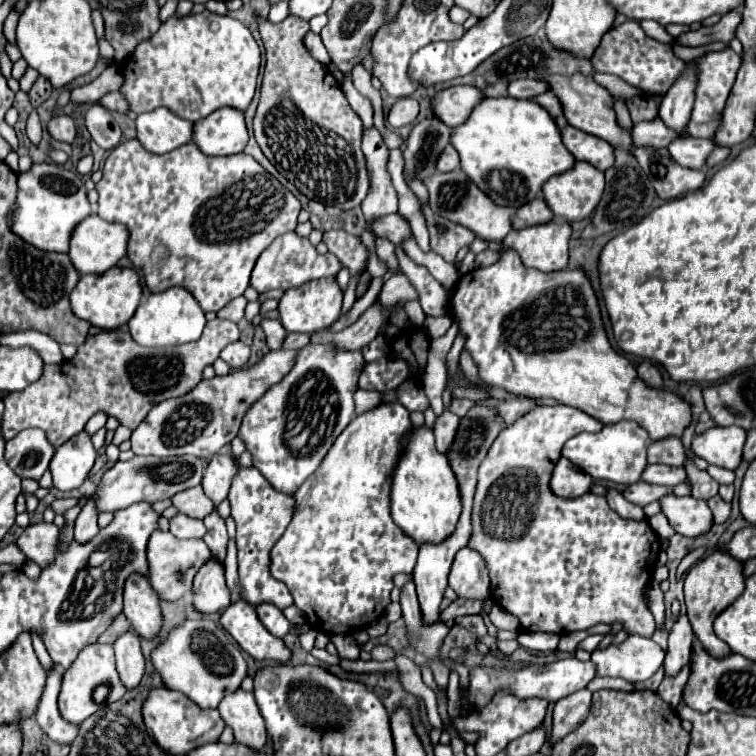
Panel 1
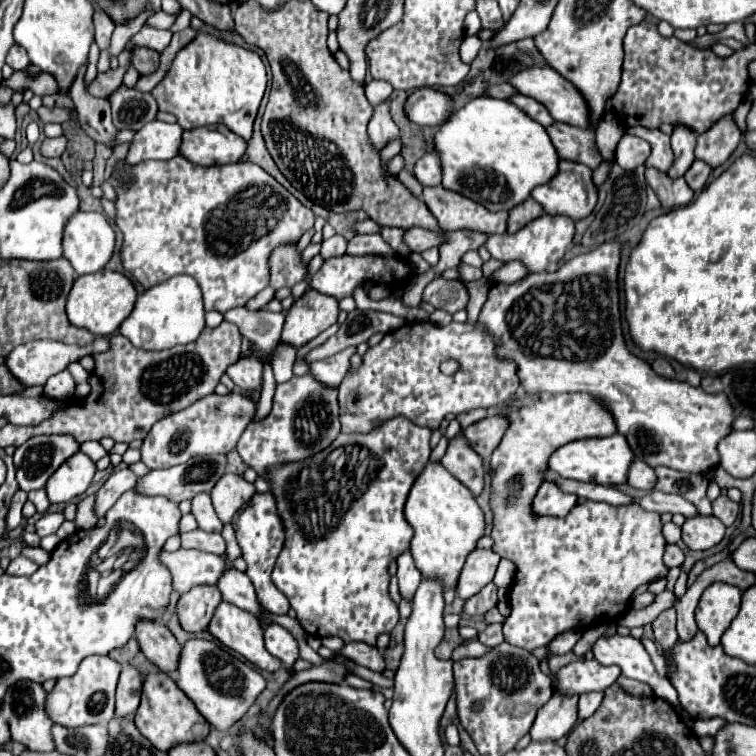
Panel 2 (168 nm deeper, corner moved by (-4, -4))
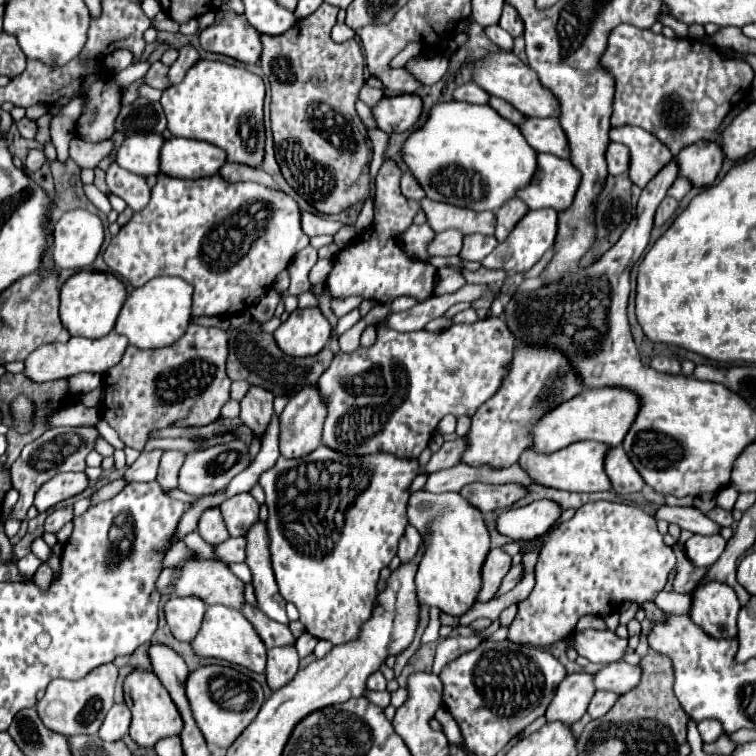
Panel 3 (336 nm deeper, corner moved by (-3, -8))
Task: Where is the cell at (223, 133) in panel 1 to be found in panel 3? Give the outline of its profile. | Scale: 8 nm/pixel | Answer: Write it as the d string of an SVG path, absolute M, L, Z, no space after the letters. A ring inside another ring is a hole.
M169 138L161 150L161 172L175 178L205 178L225 164L225 150L203 140Z

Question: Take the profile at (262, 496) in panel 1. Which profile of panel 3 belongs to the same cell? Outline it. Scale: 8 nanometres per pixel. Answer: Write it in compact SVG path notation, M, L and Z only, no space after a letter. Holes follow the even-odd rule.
M257 520L245 534L245 540L247 540L245 564L249 566L251 576L253 576L253 588L255 588L259 608L269 618L273 618L281 624L289 624L289 618L285 614L285 600L279 594L275 576L273 576L273 568L271 568L267 522Z

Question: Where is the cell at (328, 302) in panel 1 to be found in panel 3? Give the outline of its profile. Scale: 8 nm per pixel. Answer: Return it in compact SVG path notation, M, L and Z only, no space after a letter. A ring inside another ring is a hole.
M319 308L295 310L275 330L275 340L289 356L311 356L327 346L331 324Z

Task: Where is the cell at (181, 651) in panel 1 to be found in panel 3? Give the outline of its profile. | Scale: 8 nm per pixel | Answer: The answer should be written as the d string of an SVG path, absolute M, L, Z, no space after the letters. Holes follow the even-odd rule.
M207 664L193 670L185 680L185 694L191 704L193 718L205 740L223 748L235 742L235 738L249 726L249 722L257 716L261 704L265 702L265 694L259 682L251 682L235 668L221 664Z

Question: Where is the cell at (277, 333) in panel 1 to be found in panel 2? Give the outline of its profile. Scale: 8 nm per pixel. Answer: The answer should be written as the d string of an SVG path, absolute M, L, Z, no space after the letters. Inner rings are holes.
M280 342L280 348L276 348L276 358L272 360L272 370L274 370L274 378L276 384L280 382L288 382L294 374L292 374L292 364L296 360L296 348L290 348L288 344Z

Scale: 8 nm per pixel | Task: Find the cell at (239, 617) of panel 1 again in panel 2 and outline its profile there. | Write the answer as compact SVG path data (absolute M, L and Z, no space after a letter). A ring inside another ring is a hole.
M220 602L208 624L208 632L224 646L242 654L256 668L268 672L276 672L280 668L278 658L264 648L264 628L250 612L230 602Z

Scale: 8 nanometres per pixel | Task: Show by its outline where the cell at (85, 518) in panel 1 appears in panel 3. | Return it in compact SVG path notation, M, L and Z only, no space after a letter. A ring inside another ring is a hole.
M153 450L149 454L141 454L123 474L125 482L151 482L157 476L161 450Z

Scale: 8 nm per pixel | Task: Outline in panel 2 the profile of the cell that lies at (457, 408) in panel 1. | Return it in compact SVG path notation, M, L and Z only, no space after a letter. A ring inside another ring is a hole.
M472 410L472 412L462 413L460 416L456 416L456 420L460 422L462 428L468 428L470 424L474 424L474 422L478 422L478 420L486 418L486 416L488 416L488 410Z

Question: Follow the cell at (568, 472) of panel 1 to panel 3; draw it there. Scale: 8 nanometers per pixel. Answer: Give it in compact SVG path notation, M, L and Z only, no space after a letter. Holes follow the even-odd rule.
M537 500L523 508L509 510L499 516L495 528L511 540L533 540L545 534L559 518L563 508L553 500Z

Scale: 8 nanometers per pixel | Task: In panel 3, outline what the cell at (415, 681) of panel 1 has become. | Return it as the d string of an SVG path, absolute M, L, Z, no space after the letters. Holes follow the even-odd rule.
M441 707L436 712L435 719L442 725L443 733L446 735L448 741L461 747L463 745L463 738L460 728L451 714L445 708Z

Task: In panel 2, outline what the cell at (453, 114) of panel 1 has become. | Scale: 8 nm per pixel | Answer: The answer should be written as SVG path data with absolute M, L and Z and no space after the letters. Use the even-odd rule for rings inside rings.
M422 88L422 90L414 90L408 96L404 104L404 114L414 124L440 126L448 120L450 106L452 106L452 98L446 96L444 92Z

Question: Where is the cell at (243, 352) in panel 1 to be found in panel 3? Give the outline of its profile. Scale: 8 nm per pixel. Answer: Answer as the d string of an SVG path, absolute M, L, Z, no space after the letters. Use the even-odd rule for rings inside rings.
M249 386L247 394L241 400L239 418L247 424L257 436L263 434L269 418L273 414L273 394L263 386Z

